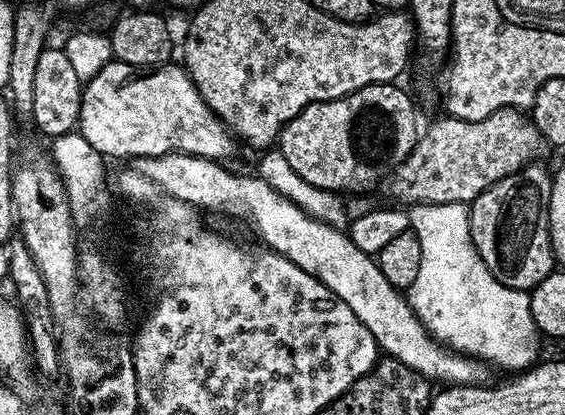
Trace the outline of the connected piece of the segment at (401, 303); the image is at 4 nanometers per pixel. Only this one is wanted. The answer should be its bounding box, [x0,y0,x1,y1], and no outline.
[133,152,492,386]

